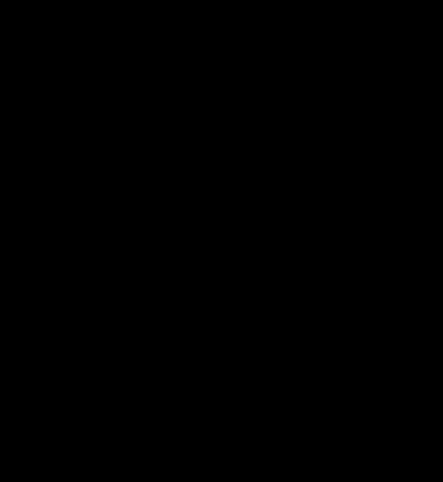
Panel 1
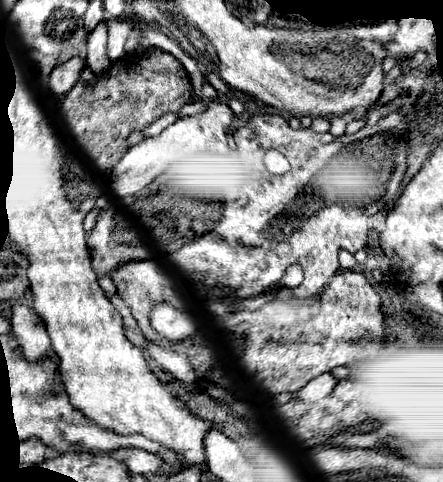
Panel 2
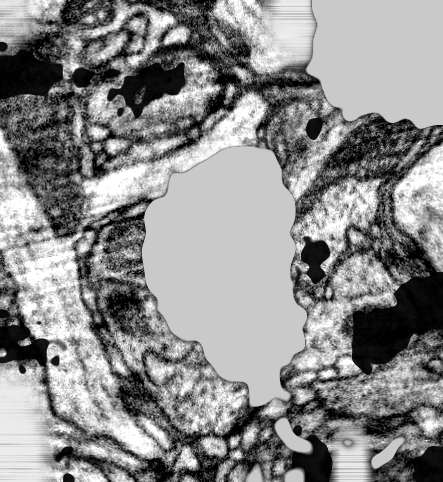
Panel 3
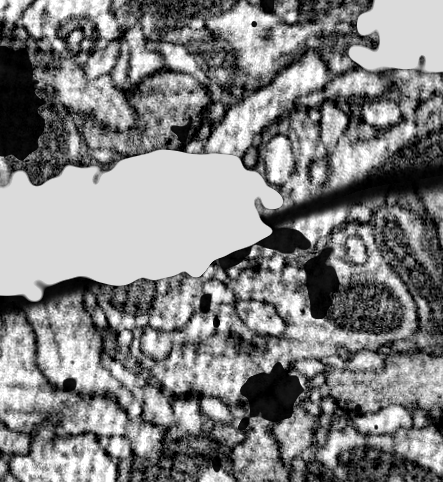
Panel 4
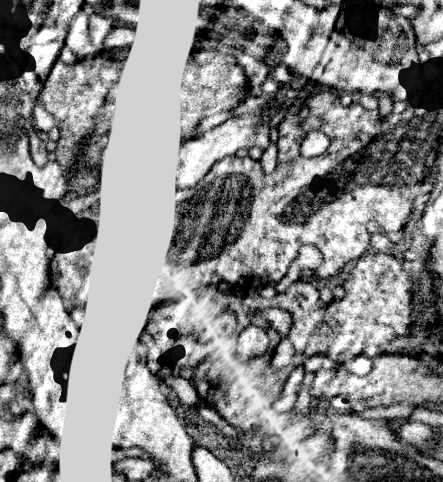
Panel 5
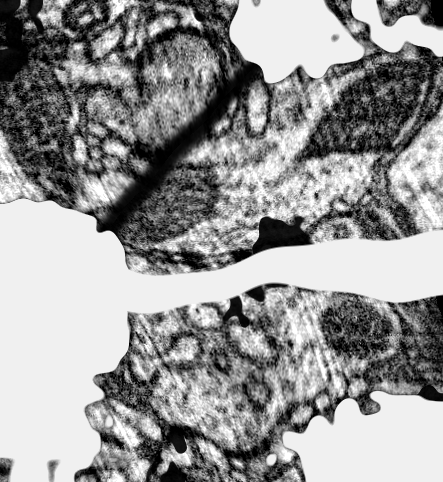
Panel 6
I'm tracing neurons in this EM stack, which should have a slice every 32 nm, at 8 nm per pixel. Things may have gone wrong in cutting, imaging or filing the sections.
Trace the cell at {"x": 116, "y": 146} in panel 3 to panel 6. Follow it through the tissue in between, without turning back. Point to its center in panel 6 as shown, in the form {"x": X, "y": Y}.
{"x": 114, "y": 147}

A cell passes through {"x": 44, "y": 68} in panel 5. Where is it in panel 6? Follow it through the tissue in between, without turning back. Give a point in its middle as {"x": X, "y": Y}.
{"x": 107, "y": 42}

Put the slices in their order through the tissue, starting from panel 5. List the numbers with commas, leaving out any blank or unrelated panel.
5, 2, 3, 6, 4

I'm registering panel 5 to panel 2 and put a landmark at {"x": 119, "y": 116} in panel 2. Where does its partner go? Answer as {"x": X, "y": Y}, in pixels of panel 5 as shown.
{"x": 98, "y": 108}

